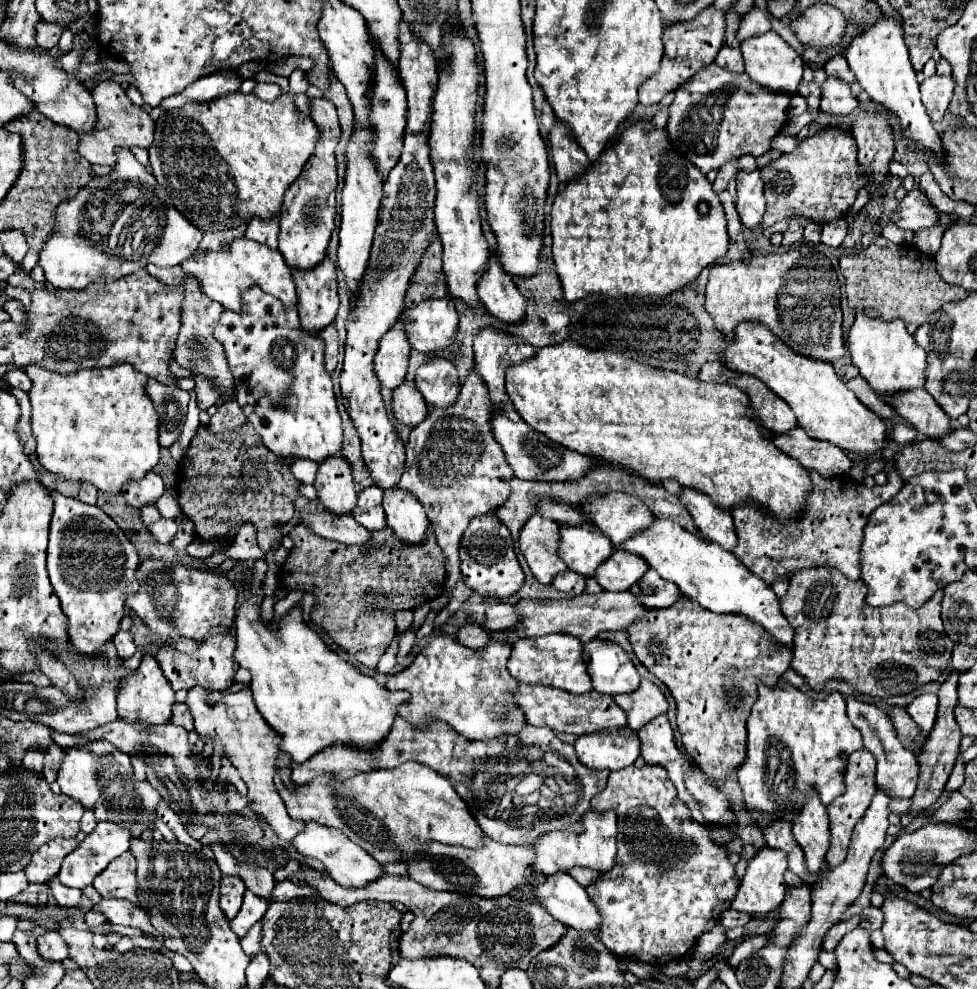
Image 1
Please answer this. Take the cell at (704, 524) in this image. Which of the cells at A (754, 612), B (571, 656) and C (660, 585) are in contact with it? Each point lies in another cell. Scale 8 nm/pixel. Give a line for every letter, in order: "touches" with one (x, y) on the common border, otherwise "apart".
A: touches (714, 542)
B: apart
C: apart

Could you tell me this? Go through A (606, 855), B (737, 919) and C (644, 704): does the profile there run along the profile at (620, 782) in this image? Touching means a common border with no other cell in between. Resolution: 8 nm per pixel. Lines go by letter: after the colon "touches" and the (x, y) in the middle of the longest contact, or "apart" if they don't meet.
A: touches (616, 841)
B: touches (722, 915)
C: apart

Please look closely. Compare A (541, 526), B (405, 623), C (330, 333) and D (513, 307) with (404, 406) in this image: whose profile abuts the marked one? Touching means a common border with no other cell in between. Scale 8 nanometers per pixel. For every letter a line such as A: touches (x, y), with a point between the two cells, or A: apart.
A: apart
B: apart
C: apart
D: apart

